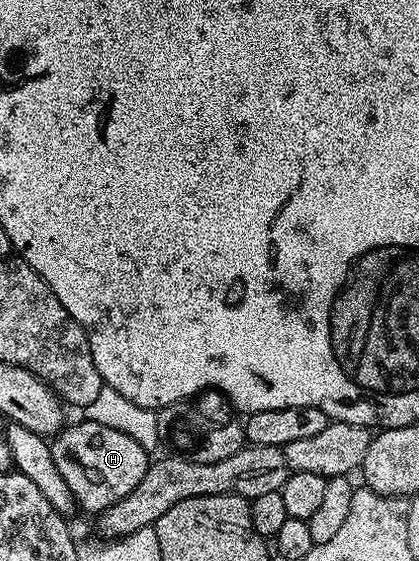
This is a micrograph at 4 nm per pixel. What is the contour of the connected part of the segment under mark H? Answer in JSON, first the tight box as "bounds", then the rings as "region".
{"bounds":[51,419,150,514],"region":[[[85,419],[79,423],[69,423],[61,428],[51,441],[54,466],[58,466],[58,474],[62,474],[66,486],[70,486],[77,505],[91,514],[99,514],[114,506],[118,498],[126,498],[126,494],[142,482],[142,474],[146,474],[150,463],[150,453],[138,446],[134,438],[119,430],[110,430],[110,426],[98,426],[98,422]]]}

